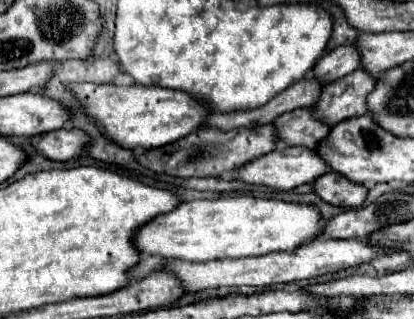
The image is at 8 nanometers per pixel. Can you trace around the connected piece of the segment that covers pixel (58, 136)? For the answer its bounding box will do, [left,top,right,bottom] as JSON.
[35,128,89,162]

